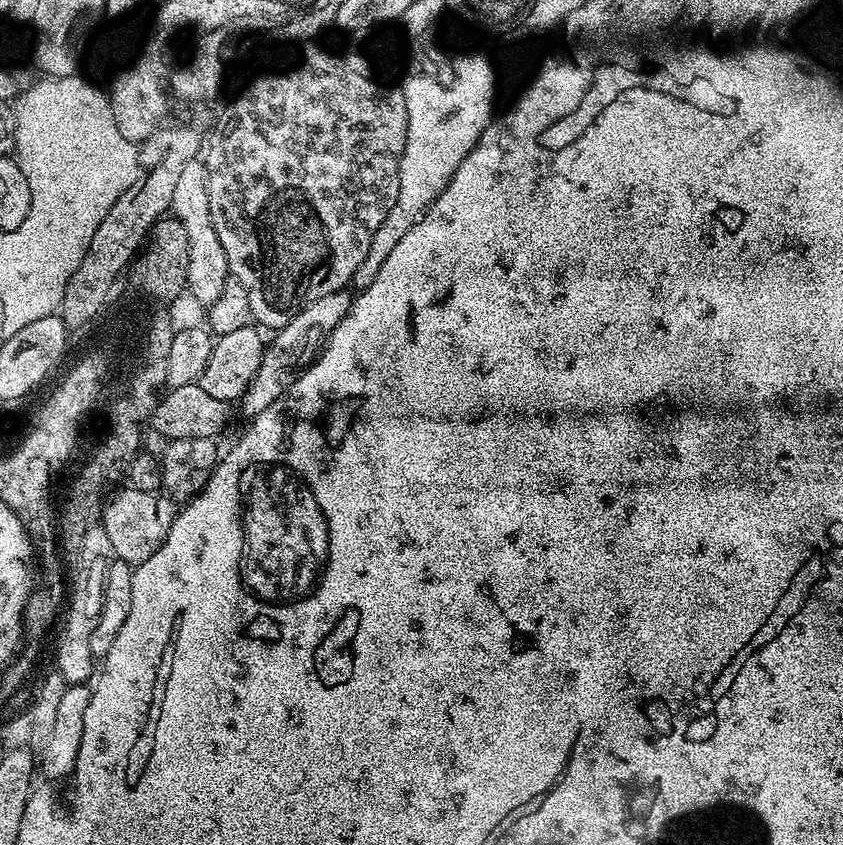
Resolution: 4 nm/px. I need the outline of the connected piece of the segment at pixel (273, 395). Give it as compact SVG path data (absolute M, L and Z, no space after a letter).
M343 288L330 294L324 294L321 298L312 299L291 316L290 322L286 326L273 333L274 338L269 339L265 345L260 366L238 404L241 406L243 414L248 416L247 418L254 418L266 410L271 403L284 396L289 386L297 378L295 370L307 367L316 358L329 333L348 313L352 296L347 292L348 290Z

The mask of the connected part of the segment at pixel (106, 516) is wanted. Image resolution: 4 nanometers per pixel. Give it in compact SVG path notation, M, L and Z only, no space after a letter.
M124 486L121 492L113 496L111 493L102 509L102 523L103 536L110 538L113 557L133 566L146 562L146 558L150 558L150 554L162 546L166 534L170 534L170 526L177 511L178 504L165 494L138 490L131 486Z

